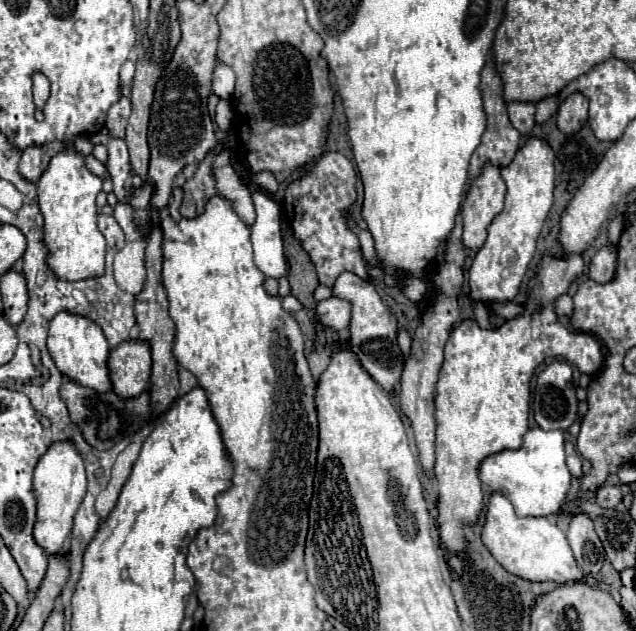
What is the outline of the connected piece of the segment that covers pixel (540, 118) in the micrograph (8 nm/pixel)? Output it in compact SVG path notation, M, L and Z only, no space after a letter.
M546 97L546 99L538 101L538 103L536 103L536 123L538 123L538 125L546 123L556 109L558 109L556 97Z

